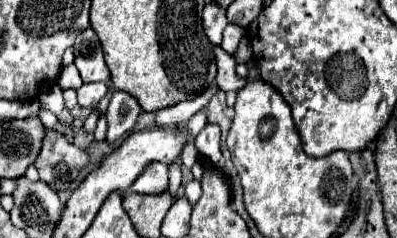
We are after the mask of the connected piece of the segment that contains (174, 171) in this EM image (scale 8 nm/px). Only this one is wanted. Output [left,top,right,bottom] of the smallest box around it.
[169,162,181,196]

